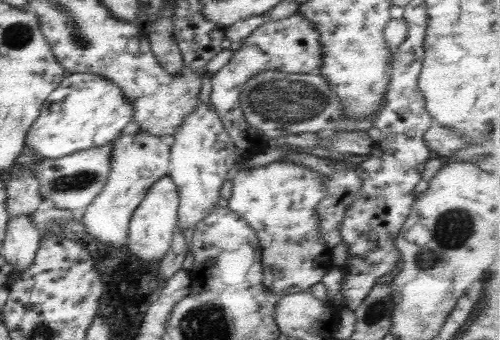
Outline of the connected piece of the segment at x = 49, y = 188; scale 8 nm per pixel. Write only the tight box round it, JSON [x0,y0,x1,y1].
[33,142,113,214]

